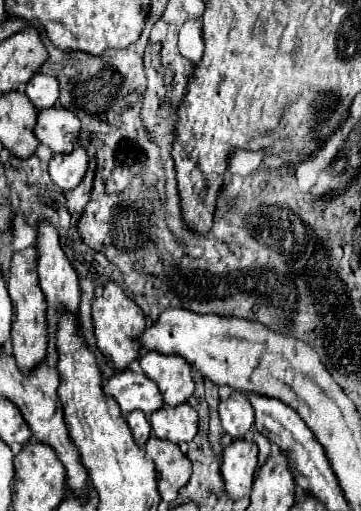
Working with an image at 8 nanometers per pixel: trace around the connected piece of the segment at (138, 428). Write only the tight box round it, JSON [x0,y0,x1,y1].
[127,411,151,447]

